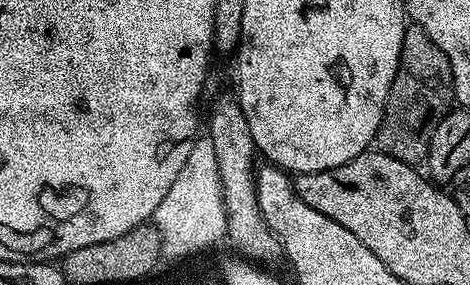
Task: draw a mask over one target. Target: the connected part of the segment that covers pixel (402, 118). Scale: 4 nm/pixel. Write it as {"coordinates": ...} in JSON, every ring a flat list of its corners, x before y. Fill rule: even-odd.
{"coordinates":[[407,26,398,68,386,98,386,112,378,126,377,146,400,161,421,164,430,148,432,133,436,133,436,125,440,125,443,117,452,110,454,102,454,82,448,57,444,57,440,45,428,37,425,29]]}

